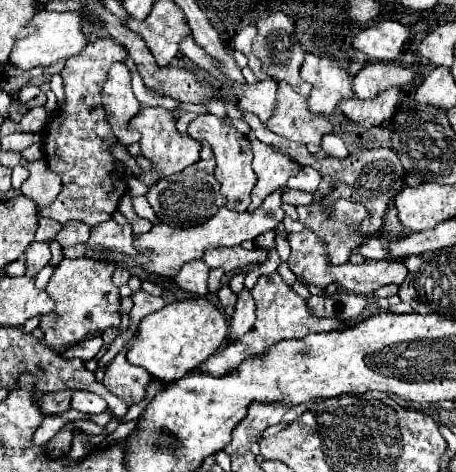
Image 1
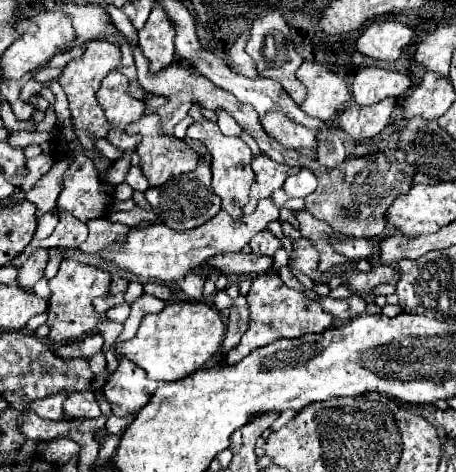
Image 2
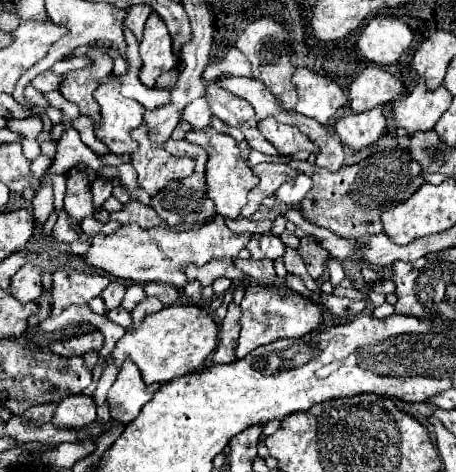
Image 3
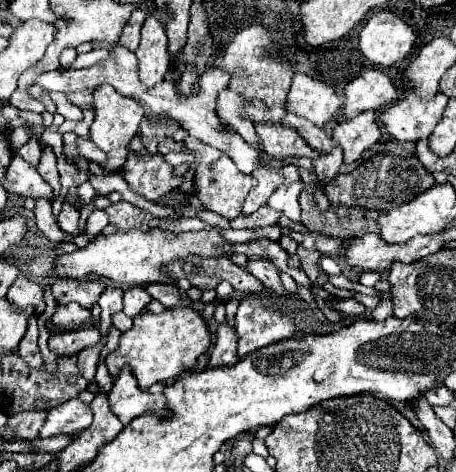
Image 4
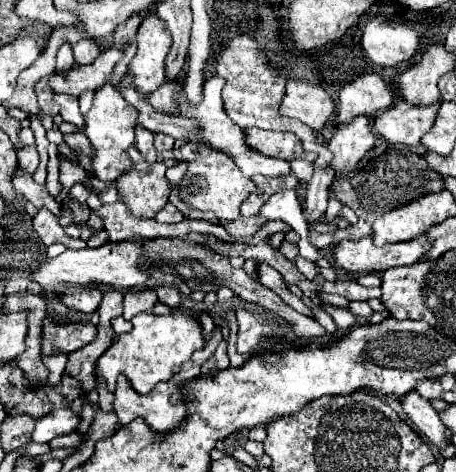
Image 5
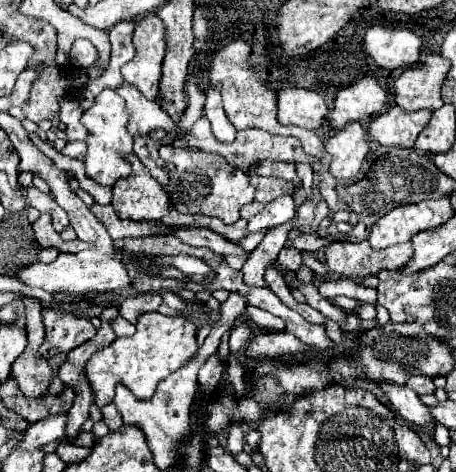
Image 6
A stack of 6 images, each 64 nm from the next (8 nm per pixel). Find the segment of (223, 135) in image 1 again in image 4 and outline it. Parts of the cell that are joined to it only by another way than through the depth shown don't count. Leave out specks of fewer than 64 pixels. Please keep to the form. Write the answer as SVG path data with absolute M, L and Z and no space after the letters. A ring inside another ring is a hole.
M192 136L184 138L184 146L194 154L192 192L198 196L202 206L210 212L216 212L216 214L228 218L228 220L240 216L242 202L244 202L246 194L250 192L250 188L256 186L256 178L244 176L236 168L236 164L232 164L232 160L228 160L228 156L224 156L224 152L220 152L216 148L208 148L208 144L200 144L200 140L196 140Z

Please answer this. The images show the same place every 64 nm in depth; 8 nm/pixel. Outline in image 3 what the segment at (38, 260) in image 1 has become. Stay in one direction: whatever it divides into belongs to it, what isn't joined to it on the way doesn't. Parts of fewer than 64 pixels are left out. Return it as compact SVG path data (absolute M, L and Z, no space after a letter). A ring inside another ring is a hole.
M24 264L16 276L12 278L10 282L10 292L12 296L22 302L22 304L28 304L28 302L38 302L38 298L42 296L42 276L40 276L40 270L38 266L34 264Z

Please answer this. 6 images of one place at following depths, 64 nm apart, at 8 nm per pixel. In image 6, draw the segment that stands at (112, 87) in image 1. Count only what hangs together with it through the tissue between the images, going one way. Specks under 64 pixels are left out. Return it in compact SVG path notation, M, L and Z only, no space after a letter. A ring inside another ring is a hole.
M110 88L102 90L96 96L94 106L82 114L82 124L90 130L86 138L88 150L86 150L84 168L86 168L86 176L98 182L100 186L114 188L118 180L128 178L130 174L128 156L132 154L132 136L126 130L126 122L128 122L128 112L126 112L124 100Z

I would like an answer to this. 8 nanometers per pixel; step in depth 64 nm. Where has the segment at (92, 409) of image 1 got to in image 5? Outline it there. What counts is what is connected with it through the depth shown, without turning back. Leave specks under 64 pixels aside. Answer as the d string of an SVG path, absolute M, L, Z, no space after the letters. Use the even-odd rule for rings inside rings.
M70 408L50 412L48 416L36 420L32 442L50 442L56 436L78 432L78 426L80 426L80 418Z

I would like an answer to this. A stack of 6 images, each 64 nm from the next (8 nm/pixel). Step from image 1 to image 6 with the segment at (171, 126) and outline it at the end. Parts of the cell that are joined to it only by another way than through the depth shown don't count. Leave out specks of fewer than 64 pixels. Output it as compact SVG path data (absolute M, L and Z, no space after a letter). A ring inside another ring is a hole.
M132 154L132 172L112 190L112 206L120 218L158 222L170 212L166 190L150 176L150 170Z

